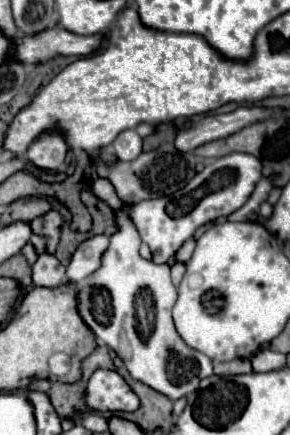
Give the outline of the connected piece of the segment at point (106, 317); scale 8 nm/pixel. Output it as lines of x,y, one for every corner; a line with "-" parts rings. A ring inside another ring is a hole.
124,210
116,212
116,224
118,230
110,236
110,248
102,256
102,266
84,282
84,286
80,286
80,316
90,326
90,330
124,360
124,366
134,380
144,382
146,386
162,392
170,400
184,398
198,388
202,378
208,378
212,374
212,360
206,354
194,352
190,346
186,346
186,342
178,336
174,328
172,308
176,304
176,288
170,282
170,268
166,264
154,264
150,260
144,260
138,254
140,236

